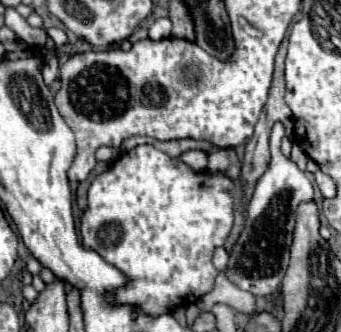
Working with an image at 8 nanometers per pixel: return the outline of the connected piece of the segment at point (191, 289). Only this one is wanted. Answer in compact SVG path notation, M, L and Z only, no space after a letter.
M148 143L134 147L116 159L108 171L98 175L88 189L88 209L84 211L80 233L86 247L100 253L130 279L130 283L116 291L110 301L132 303L150 315L160 315L174 311L176 307L192 305L204 293L212 291L216 279L212 255L230 235L234 223L234 193L238 191L238 185L236 179L230 179L222 171L194 171L184 161L172 159L168 153Z

